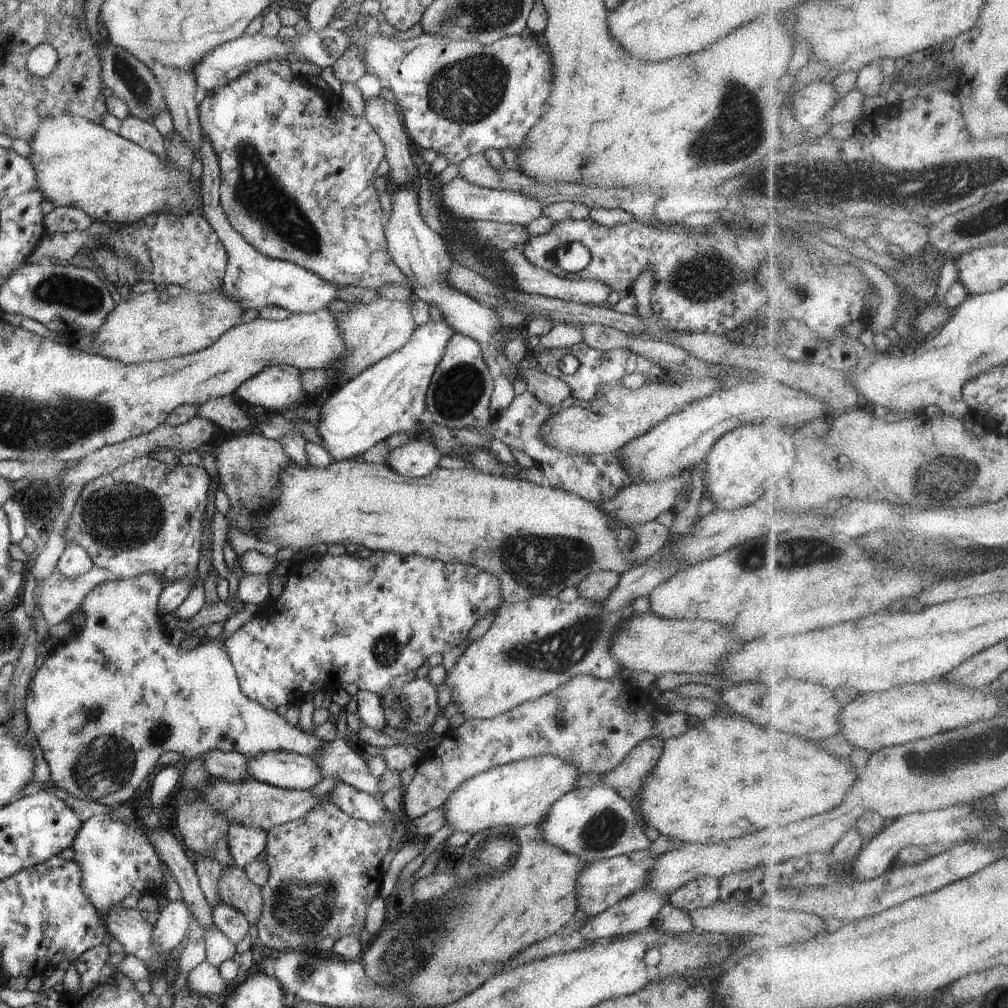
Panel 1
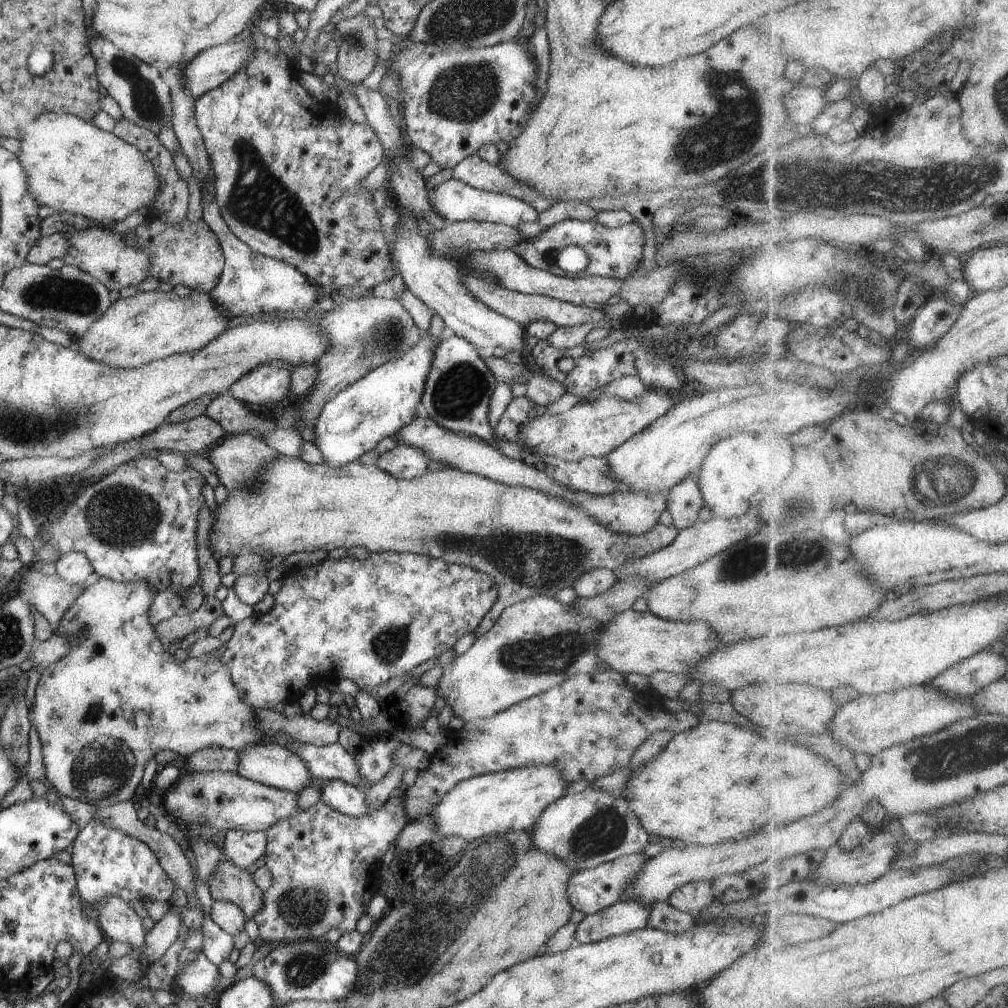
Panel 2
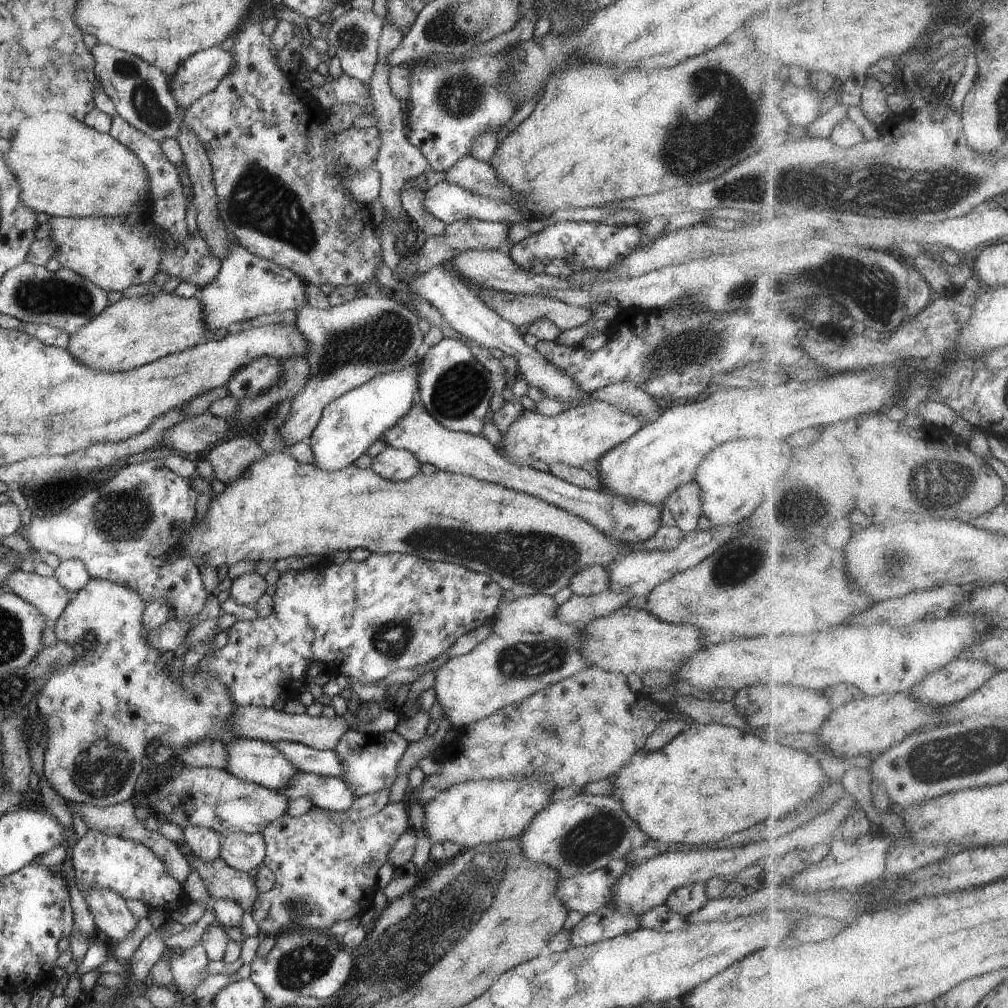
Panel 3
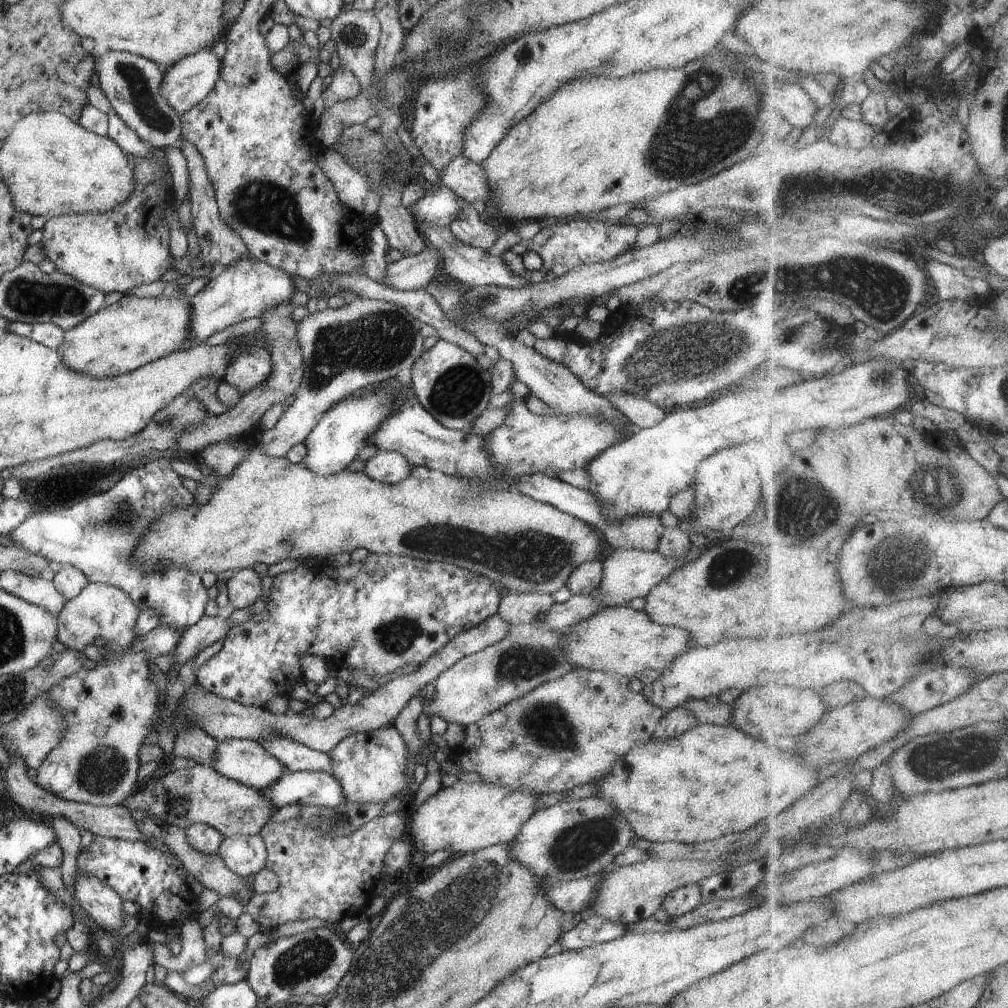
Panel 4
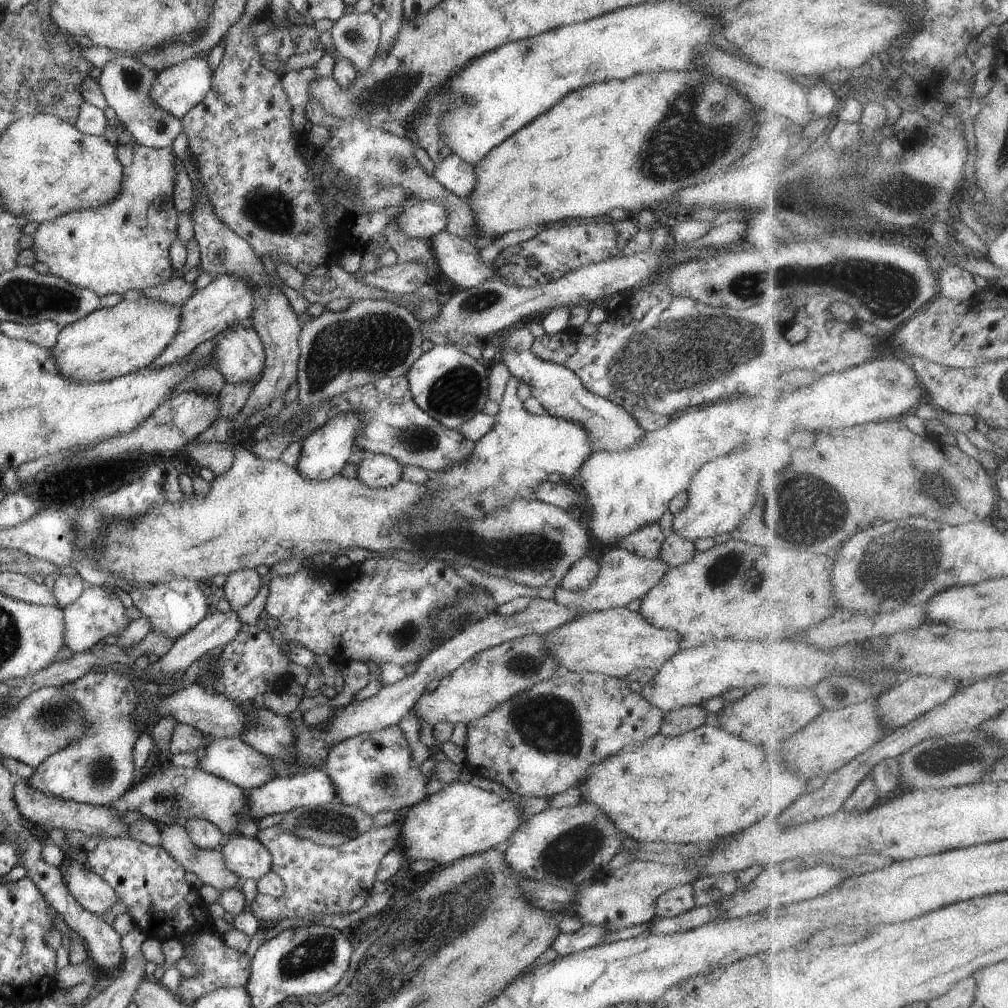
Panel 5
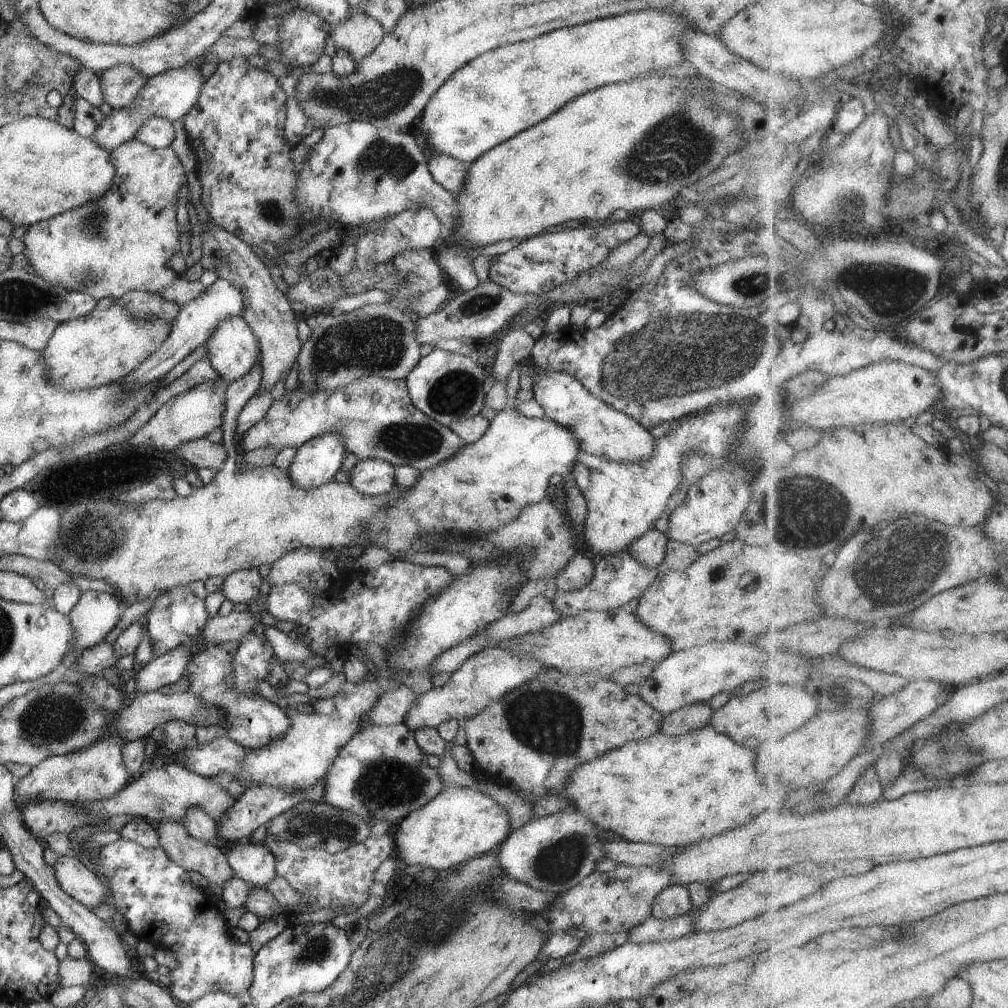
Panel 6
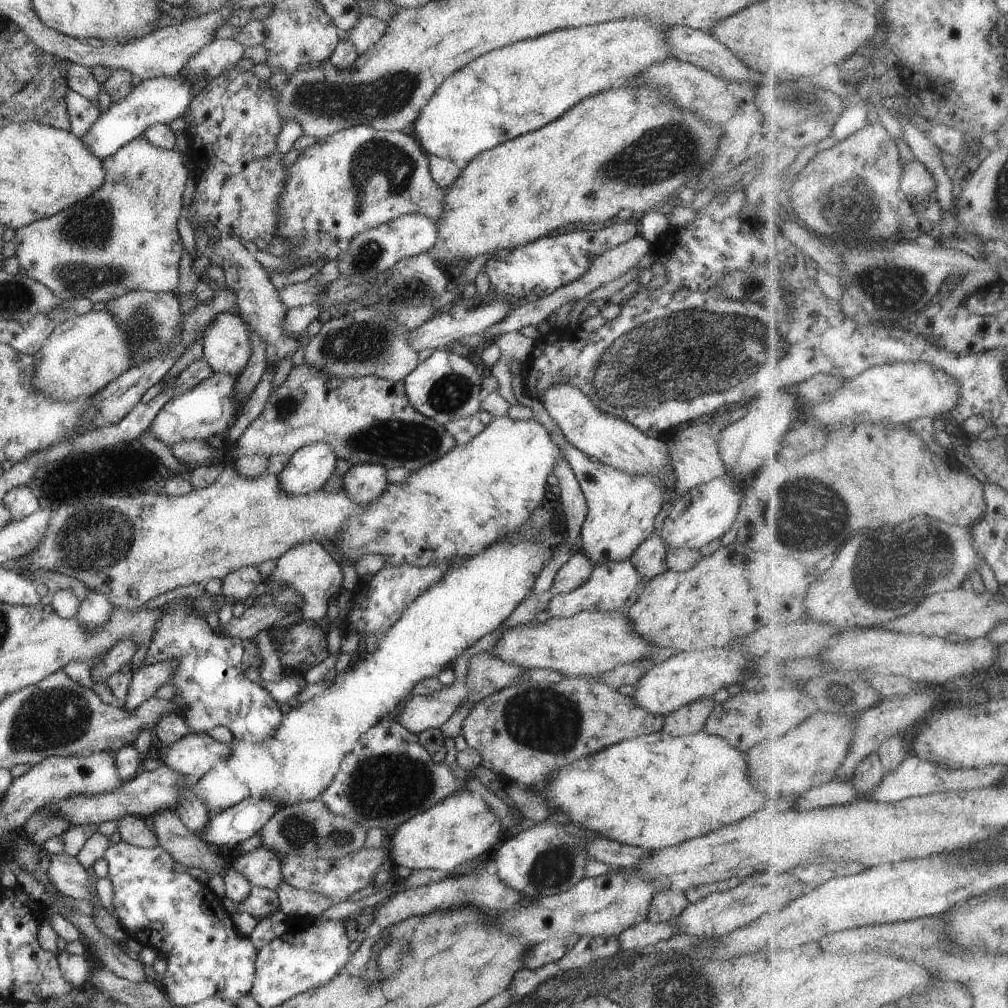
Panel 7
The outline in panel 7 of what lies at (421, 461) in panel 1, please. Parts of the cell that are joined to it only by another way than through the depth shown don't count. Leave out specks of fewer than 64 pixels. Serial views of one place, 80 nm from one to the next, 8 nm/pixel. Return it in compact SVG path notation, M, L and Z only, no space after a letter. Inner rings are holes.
M360 463L352 465L342 477L343 489L358 504L367 505L376 500L388 482L387 468L376 463Z

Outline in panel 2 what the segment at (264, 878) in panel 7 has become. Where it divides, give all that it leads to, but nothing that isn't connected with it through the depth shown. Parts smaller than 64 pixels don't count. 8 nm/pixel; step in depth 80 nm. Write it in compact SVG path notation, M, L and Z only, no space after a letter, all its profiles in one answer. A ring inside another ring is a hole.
M226 831L221 844L222 858L238 868L248 870L258 858L265 855L267 836L265 831Z

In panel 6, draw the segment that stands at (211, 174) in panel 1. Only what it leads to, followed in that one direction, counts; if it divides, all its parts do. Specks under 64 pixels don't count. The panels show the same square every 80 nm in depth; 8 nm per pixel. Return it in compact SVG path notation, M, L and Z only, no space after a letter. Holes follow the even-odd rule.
M216 279L214 284L211 284L204 291L202 296L191 300L189 303L181 307L178 316L172 322L171 332L158 348L148 355L146 360L142 361L136 369L129 372L123 379L120 379L120 385L126 389L133 385L147 385L153 381L160 381L166 376L176 364L182 362L193 350L196 350L201 345L204 345L208 337L214 332L214 329L223 322L224 319L230 317L240 317L244 310L244 301L240 288L236 288L227 280Z

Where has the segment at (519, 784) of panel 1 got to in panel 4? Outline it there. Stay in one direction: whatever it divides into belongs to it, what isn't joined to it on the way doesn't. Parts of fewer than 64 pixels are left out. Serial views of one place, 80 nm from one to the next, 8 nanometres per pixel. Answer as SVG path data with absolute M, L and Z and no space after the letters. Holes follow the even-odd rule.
M454 779L431 795L423 804L415 807L410 818L410 836L416 850L421 849L425 856L446 850L451 857L465 855L492 845L510 844L518 834L520 827L536 812L538 795L531 791L508 789L494 783L469 783Z

